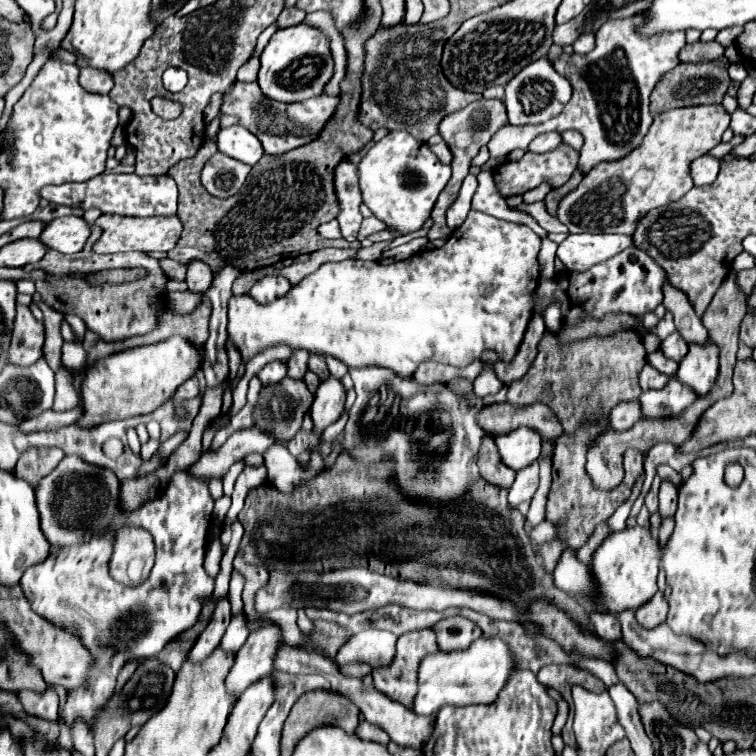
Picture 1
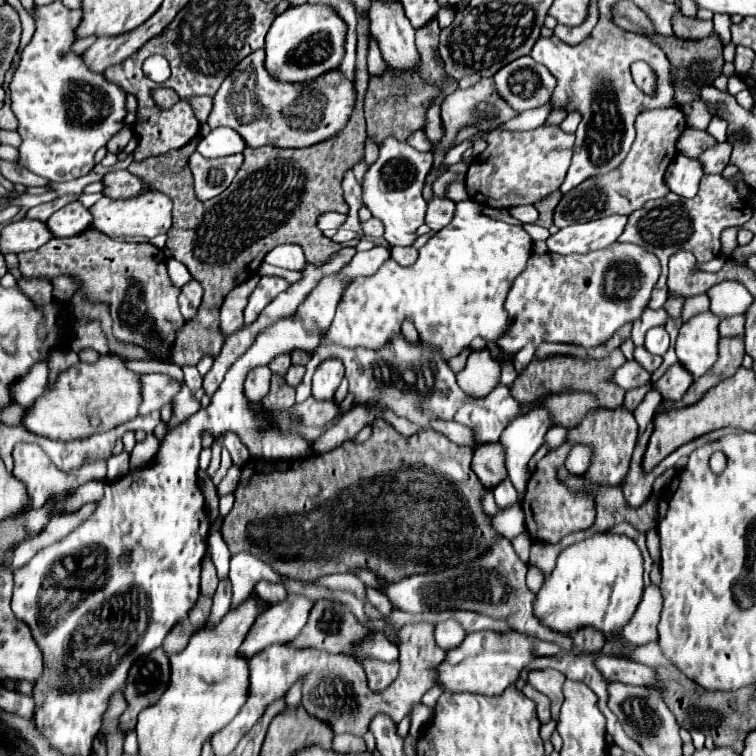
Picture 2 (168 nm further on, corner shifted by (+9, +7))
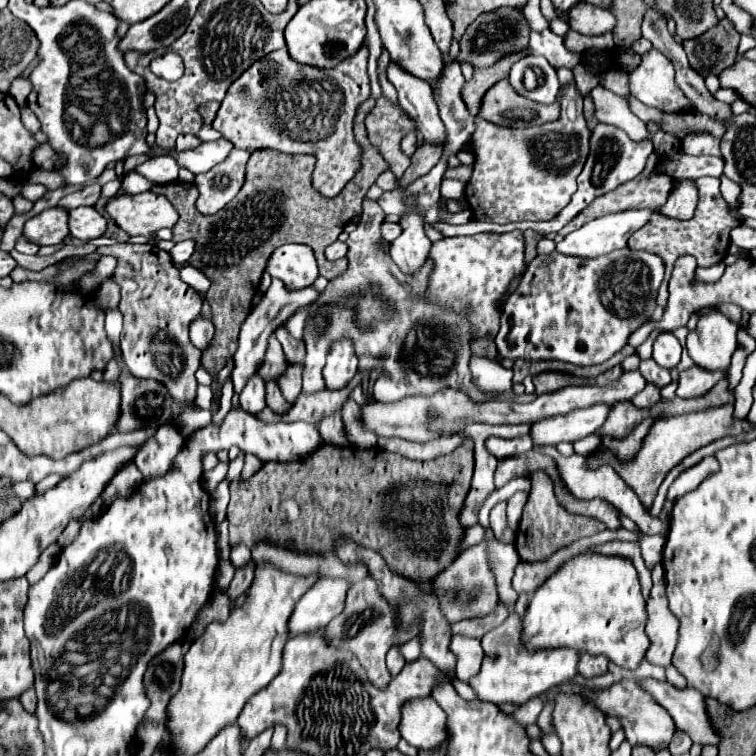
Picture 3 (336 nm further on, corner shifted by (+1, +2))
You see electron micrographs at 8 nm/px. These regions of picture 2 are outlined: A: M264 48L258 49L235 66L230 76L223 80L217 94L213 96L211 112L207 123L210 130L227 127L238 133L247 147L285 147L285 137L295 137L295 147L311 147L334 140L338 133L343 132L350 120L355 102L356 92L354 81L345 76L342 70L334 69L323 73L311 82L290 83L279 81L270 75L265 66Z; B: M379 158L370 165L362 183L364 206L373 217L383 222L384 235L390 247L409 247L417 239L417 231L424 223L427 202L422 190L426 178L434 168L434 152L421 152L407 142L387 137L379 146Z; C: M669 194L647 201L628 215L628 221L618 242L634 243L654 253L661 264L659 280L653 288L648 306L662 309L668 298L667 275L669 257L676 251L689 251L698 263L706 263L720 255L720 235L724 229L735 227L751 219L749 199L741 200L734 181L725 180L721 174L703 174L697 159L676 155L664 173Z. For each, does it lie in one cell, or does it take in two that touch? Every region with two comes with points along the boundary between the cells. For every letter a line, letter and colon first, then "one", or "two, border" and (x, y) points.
A: one
B: one
C: two, border (704, 174), (698, 182), (697, 192), (691, 198), (685, 198), (670, 192)

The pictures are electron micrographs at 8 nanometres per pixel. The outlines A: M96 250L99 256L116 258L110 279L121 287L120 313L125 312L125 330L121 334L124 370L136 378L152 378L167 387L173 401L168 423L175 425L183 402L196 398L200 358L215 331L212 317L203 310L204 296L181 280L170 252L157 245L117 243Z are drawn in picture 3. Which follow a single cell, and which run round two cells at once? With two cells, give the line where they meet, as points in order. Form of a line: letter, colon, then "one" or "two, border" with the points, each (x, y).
A: two, border (203, 312), (188, 325), (190, 341), (202, 350)

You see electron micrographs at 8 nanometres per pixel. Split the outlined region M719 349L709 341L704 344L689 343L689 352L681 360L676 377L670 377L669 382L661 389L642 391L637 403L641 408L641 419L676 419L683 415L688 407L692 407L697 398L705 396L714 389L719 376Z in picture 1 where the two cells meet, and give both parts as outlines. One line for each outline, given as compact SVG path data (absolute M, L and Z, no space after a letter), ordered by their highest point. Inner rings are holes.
M711 341L704 344L689 343L689 352L679 363L675 378L700 397L714 389L719 370L719 349L716 344Z
M670 377L669 382L661 389L642 391L637 403L641 408L641 419L676 419L683 415L688 407L692 407L698 394L681 384L675 377Z

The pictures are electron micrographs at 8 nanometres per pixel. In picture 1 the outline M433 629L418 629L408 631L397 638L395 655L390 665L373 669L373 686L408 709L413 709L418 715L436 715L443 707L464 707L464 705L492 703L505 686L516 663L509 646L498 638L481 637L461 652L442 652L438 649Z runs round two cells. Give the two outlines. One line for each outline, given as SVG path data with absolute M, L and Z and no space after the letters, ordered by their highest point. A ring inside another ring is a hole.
M418 629L414 631L408 631L397 638L395 645L395 655L390 665L383 666L381 668L373 669L373 686L378 689L379 692L383 692L395 700L395 702L401 702L408 709L413 709L413 697L417 694L417 671L420 662L429 653L439 651L436 641L435 632L433 629Z
M481 637L461 652L436 651L420 662L417 671L417 694L413 711L418 715L436 715L443 707L492 703L505 686L516 666L509 646L498 638Z

